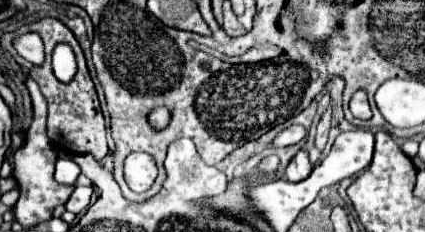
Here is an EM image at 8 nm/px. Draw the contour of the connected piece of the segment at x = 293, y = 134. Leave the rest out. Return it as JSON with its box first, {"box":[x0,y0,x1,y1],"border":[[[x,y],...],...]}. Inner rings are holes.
{"box":[273,125,307,147],"border":[[[291,125],[291,127],[287,127],[285,131],[281,131],[281,133],[275,137],[273,145],[275,145],[275,147],[295,145],[295,143],[301,143],[301,141],[305,139],[305,135],[307,135],[307,129],[305,129],[303,125]]]}

